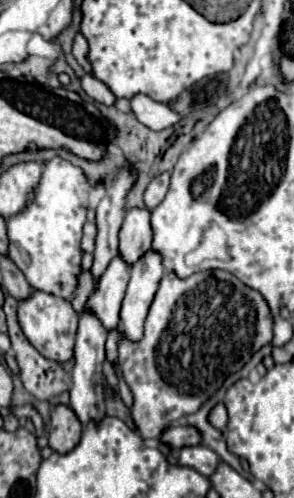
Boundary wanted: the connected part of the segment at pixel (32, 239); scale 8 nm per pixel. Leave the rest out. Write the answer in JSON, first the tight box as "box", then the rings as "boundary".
{"box":[6,157,92,299],"boundary":[[[54,157],[44,165],[44,171],[40,175],[40,181],[34,189],[34,199],[16,215],[6,219],[6,233],[8,233],[8,257],[18,265],[18,269],[24,273],[26,281],[40,291],[46,291],[56,297],[72,299],[76,285],[78,285],[78,275],[80,275],[80,261],[82,261],[82,249],[80,249],[80,239],[82,239],[82,225],[86,223],[86,209],[88,209],[88,193],[92,185],[84,171],[70,161],[62,157]]]}

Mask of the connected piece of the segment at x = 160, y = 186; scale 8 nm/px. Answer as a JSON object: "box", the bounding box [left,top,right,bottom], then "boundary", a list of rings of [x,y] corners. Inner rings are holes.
{"box":[144,173,170,209],"boundary":[[[162,173],[152,179],[152,183],[148,185],[148,189],[144,193],[144,203],[148,209],[154,209],[164,199],[168,185],[170,185],[170,173]]]}

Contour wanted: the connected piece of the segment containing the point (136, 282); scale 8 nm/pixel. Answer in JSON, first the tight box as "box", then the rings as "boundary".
{"box":[118,249,164,341],"boundary":[[[148,249],[148,253],[144,253],[144,257],[136,261],[136,265],[132,265],[128,291],[120,311],[122,323],[118,325],[118,331],[132,341],[138,341],[142,337],[142,325],[162,275],[164,265],[160,261],[160,253],[152,253],[152,249]]]}

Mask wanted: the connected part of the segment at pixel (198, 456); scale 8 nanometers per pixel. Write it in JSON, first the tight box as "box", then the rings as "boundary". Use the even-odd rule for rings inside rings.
{"box":[178,445,220,477],"boundary":[[[194,445],[194,447],[182,447],[178,455],[178,463],[196,469],[200,475],[210,477],[216,471],[220,457],[208,449],[206,445]]]}

